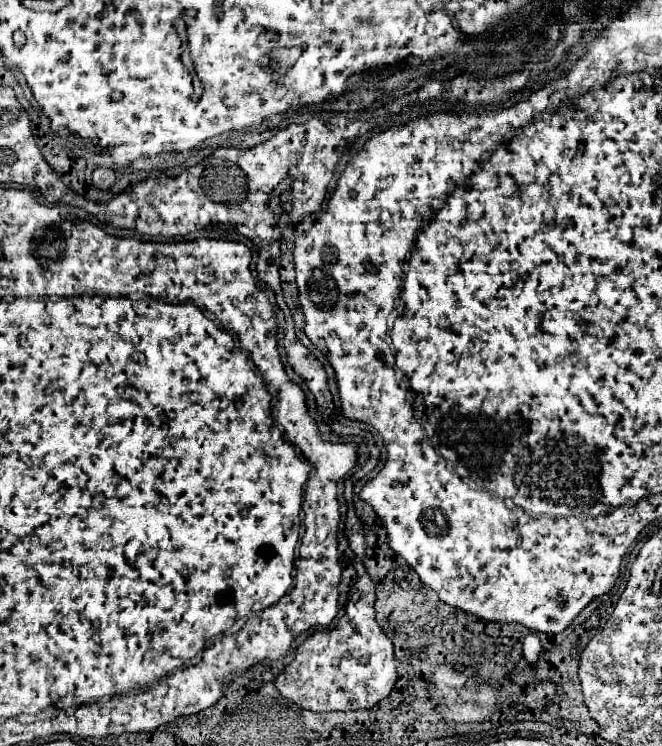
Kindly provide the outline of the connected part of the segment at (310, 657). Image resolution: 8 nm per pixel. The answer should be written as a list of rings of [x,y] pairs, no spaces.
[[[359,560],[355,562],[357,580],[349,590],[345,614],[335,624],[333,632],[315,632],[297,648],[297,654],[273,684],[283,698],[311,712],[331,710],[363,710],[373,708],[395,686],[397,670],[393,658],[393,644],[375,622],[375,584],[367,574],[359,574]]]

